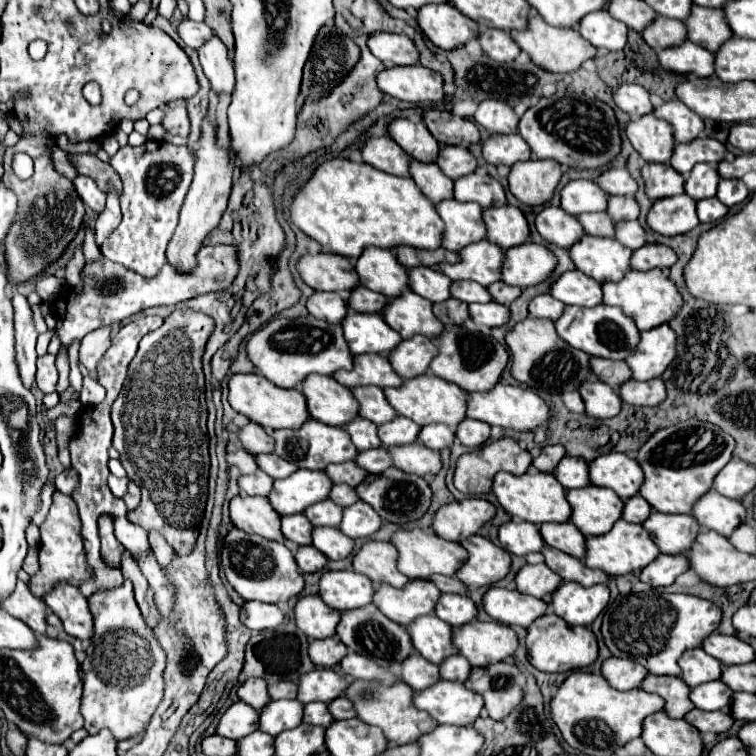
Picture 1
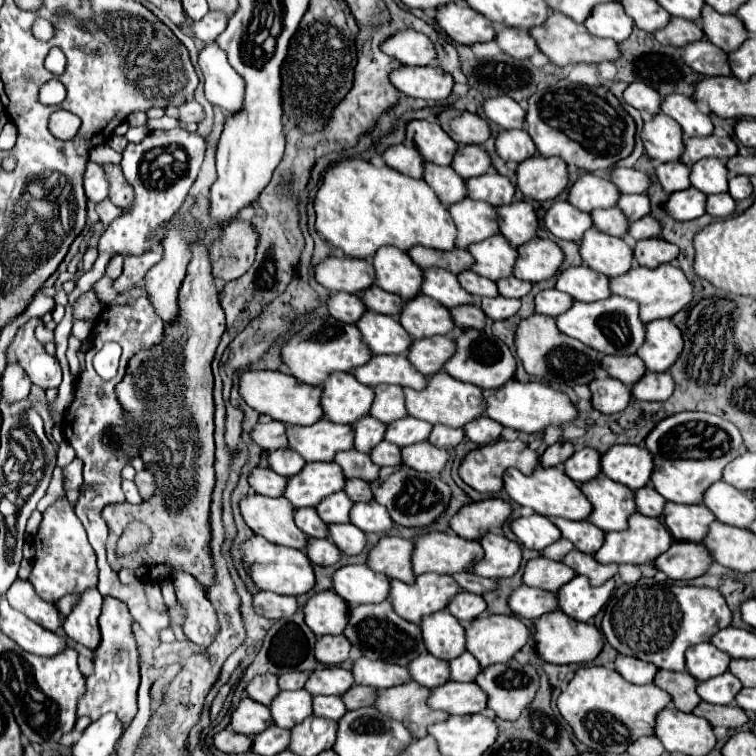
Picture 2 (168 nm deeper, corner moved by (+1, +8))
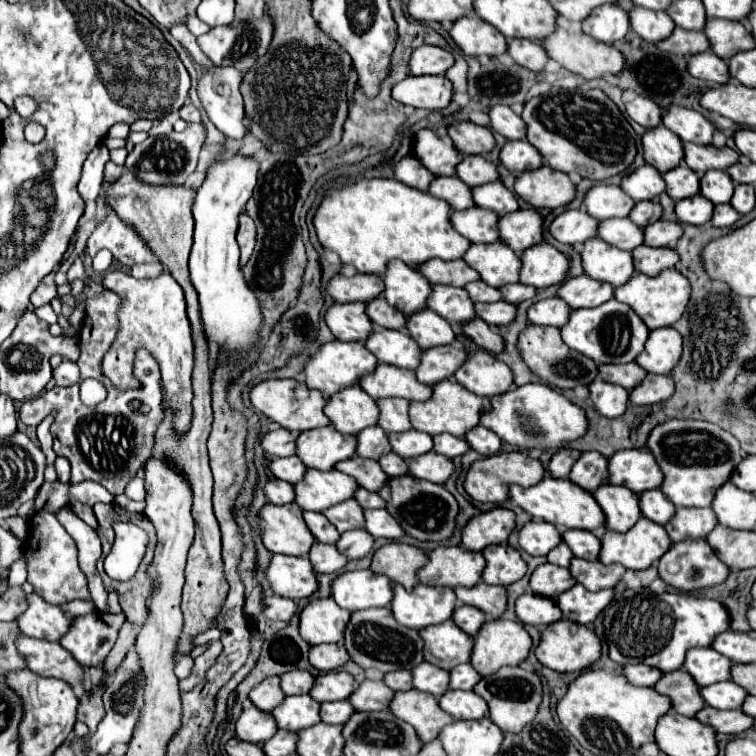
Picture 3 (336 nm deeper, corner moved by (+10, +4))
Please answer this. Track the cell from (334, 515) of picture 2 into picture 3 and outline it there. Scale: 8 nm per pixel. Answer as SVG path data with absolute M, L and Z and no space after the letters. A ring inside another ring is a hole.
M348 499L344 503L338 503L326 511L322 511L328 521L340 531L350 531L350 529L364 529L364 509L356 499Z

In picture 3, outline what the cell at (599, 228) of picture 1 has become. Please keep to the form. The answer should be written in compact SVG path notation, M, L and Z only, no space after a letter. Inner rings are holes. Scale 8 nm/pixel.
M606 219L600 223L598 233L602 241L624 251L632 251L644 243L644 229L630 219Z

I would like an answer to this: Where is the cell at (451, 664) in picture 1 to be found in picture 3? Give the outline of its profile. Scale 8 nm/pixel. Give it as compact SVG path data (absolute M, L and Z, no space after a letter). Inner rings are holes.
M462 663L450 671L450 689L470 691L476 685L476 681L480 681L480 677L482 675L476 673L476 669L472 669L470 663Z

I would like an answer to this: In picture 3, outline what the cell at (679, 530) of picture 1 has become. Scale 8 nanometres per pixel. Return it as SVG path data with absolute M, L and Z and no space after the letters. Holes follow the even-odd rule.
M678 509L664 527L672 541L682 541L706 537L716 523L718 519L712 509Z

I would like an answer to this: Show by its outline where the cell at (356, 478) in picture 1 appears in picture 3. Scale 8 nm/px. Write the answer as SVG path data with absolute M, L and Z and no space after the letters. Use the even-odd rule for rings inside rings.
M352 457L352 459L346 459L346 461L340 461L336 465L338 471L354 477L358 481L360 487L368 489L368 491L380 491L386 481L388 481L388 475L384 475L384 471L380 469L378 461L374 459L362 459L362 457Z

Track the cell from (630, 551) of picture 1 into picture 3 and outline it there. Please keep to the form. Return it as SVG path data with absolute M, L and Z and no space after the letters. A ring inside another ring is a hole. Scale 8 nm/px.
M640 517L628 533L608 533L602 539L600 561L604 565L620 563L626 569L648 569L668 549L672 541L662 525Z

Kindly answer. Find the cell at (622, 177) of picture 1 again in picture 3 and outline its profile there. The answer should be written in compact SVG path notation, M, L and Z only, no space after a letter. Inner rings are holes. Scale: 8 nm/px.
M642 165L630 175L624 175L620 187L634 201L648 201L658 199L660 193L664 193L664 179L652 165Z

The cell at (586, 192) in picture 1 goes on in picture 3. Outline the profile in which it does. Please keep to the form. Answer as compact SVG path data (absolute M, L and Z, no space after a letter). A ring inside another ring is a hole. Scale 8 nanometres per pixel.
M606 183L592 187L584 197L586 211L598 221L606 221L612 217L628 217L634 205L636 203L632 201L632 197L628 197L618 185Z

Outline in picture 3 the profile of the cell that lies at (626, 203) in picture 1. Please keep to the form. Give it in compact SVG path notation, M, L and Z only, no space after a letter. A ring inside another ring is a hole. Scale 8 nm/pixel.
M656 200L640 201L628 215L638 227L646 227L662 217L662 205Z

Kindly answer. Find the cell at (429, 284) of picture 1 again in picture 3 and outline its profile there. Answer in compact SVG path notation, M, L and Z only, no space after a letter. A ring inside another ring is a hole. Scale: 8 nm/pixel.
M432 285L432 295L428 299L428 307L444 317L448 323L464 325L476 319L474 303L470 301L466 289L450 287L450 285Z

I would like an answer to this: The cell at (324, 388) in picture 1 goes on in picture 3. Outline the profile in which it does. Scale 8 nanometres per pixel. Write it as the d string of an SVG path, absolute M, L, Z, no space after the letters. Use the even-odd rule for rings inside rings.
M358 385L332 395L328 399L328 405L324 407L324 413L330 417L336 431L350 435L360 433L370 425L376 425L380 415L376 401Z

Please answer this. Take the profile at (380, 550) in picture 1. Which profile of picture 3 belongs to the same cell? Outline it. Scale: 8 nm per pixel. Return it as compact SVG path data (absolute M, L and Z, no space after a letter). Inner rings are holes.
M388 543L374 553L370 569L374 573L386 575L394 583L400 583L406 591L412 591L418 581L418 569L428 563L428 555L414 545Z

